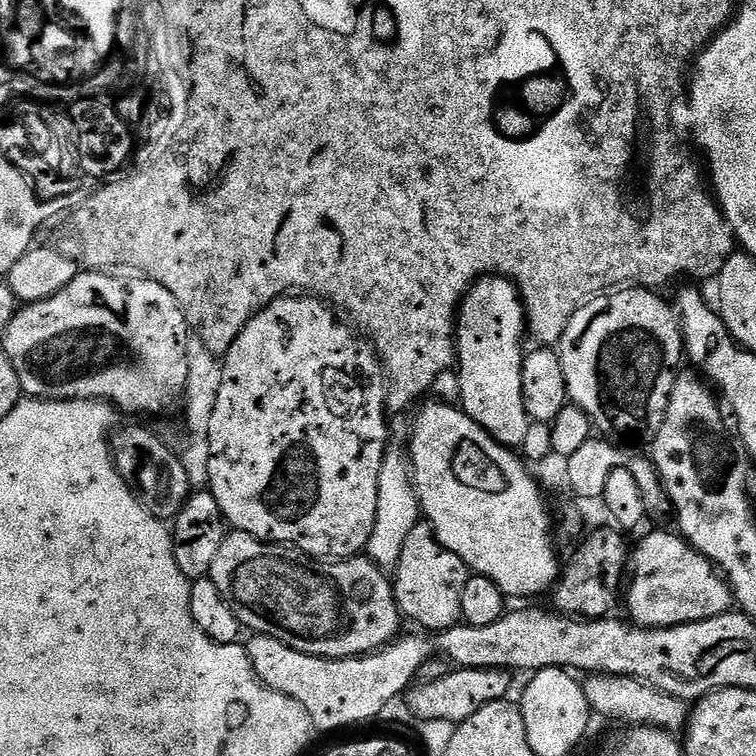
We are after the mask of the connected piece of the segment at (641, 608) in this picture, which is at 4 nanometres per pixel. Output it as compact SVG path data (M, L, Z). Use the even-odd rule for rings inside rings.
M652 532L631 549L626 565L627 619L637 628L673 628L733 611L732 587L716 565L694 551L683 536L672 532Z

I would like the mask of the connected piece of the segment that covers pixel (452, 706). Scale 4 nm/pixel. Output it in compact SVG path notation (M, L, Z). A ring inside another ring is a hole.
M456 668L438 682L415 685L407 693L406 701L411 715L417 721L437 719L457 725L478 714L482 706L505 699L512 688L512 676L511 671L503 668Z

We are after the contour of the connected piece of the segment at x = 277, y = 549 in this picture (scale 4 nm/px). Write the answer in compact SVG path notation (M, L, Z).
M232 530L225 535L222 546L218 549L218 558L214 558L214 566L212 567L210 578L214 582L214 586L218 586L218 590L226 598L226 602L232 607L236 617L240 619L241 625L247 631L249 628L249 633L269 636L307 656L317 656L323 660L351 660L353 656L366 656L373 652L379 652L382 648L387 648L402 632L402 629L400 629L402 617L400 615L400 607L396 605L393 581L389 579L383 568L379 568L373 560L368 559L367 555L364 554L351 556L349 560L329 562L324 558L306 556L303 552L291 546L270 544L259 540L256 536Z

